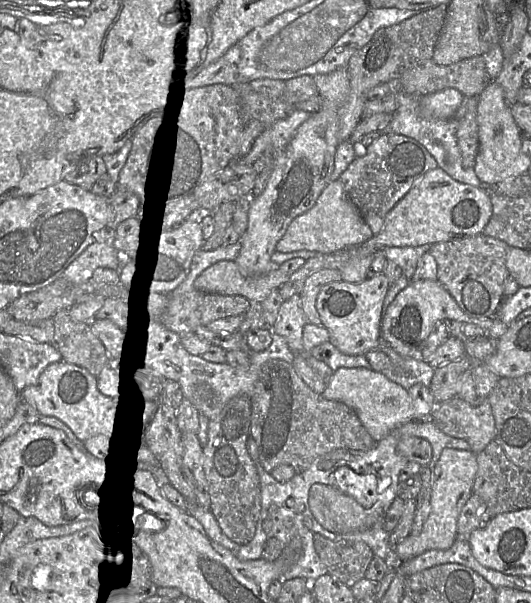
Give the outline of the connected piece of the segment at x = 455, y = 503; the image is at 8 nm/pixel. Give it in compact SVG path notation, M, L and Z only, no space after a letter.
M446 448L442 451L432 471L431 507L419 535L409 535L394 550L403 561L411 560L429 550L445 550L457 539L457 523L461 510L473 494L478 470L476 454Z

